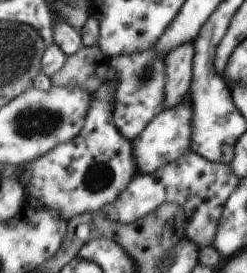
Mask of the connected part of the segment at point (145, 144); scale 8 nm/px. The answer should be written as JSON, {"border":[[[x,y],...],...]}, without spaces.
{"border":[[[184,99],[178,107],[172,107],[164,113],[158,113],[154,121],[148,123],[148,127],[131,141],[131,154],[133,155],[136,171],[140,174],[154,173],[160,167],[173,162],[186,151],[190,151],[192,137],[192,103]]]}

